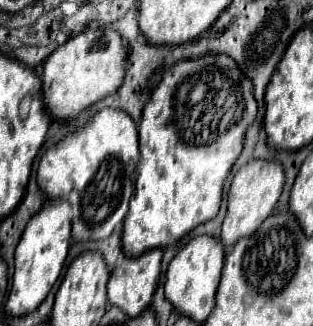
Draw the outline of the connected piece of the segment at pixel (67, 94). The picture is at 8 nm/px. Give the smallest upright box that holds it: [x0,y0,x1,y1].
[42,26,128,118]

